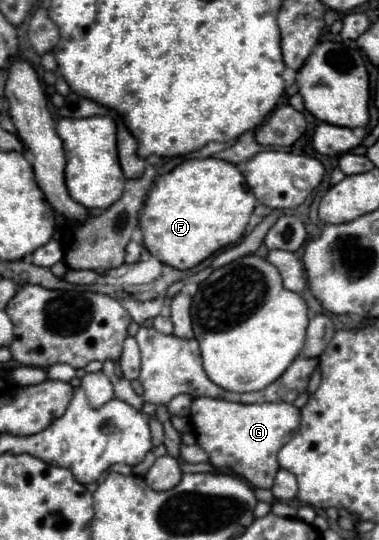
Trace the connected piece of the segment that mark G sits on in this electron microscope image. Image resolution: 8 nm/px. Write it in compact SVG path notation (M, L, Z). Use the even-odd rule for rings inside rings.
M195 398L191 404L191 422L197 444L207 452L209 462L223 472L247 480L255 488L271 488L277 472L277 452L299 430L301 412L287 402L237 404L217 398Z

